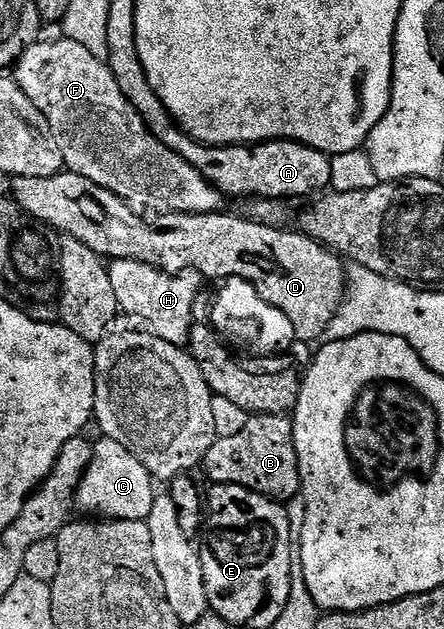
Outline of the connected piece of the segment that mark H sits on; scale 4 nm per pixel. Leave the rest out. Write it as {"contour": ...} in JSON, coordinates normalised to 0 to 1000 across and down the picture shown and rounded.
{"contour":[[[261,410],[245,423],[245,445],[255,445],[255,466],[264,469],[264,483],[279,501],[315,506],[329,523],[363,541],[381,541],[381,547],[419,552],[428,545],[430,521],[441,510],[439,479],[462,453],[453,432],[410,429],[403,436],[374,436],[309,413]]]}

